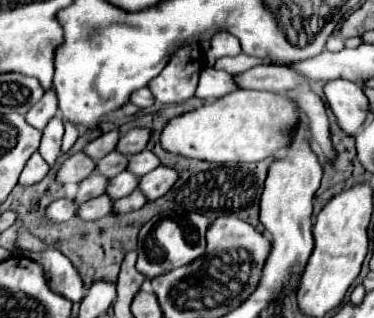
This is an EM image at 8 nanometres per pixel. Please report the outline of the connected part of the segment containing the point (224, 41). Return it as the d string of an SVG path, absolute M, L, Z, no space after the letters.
M216 33L214 37L212 37L212 47L210 47L210 51L206 53L206 61L208 61L208 65L214 65L214 61L216 59L220 59L220 57L226 57L226 55L238 55L242 49L240 49L240 41L234 37L234 35L230 35L230 33Z

